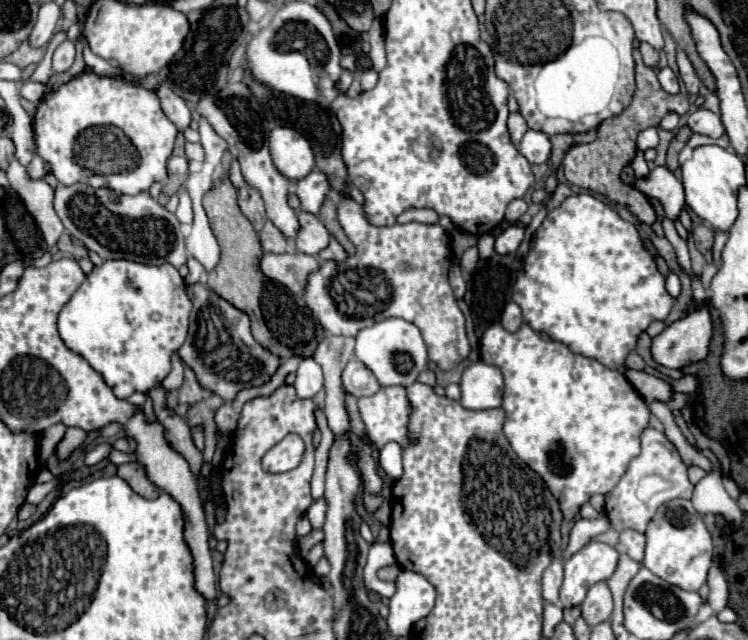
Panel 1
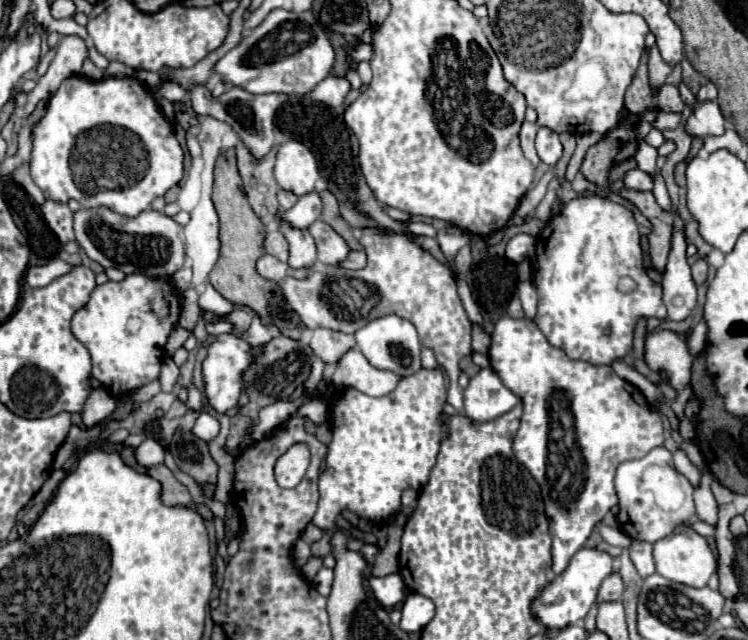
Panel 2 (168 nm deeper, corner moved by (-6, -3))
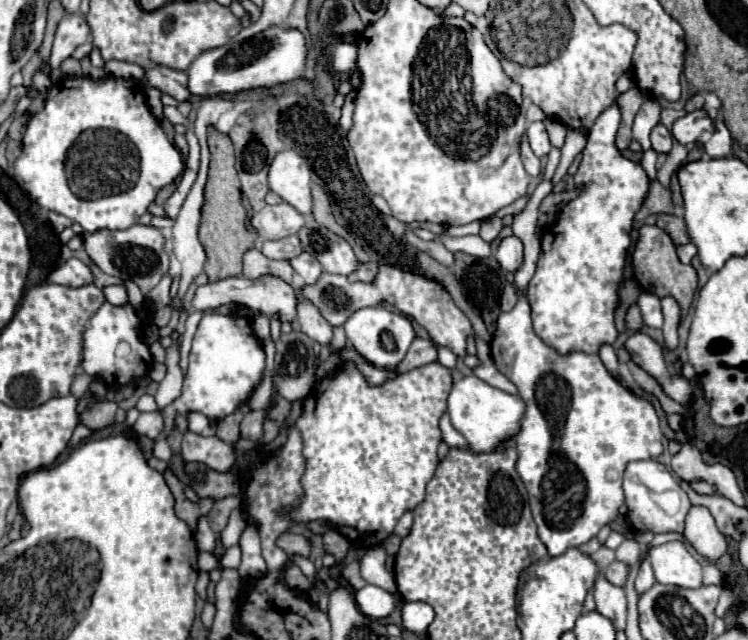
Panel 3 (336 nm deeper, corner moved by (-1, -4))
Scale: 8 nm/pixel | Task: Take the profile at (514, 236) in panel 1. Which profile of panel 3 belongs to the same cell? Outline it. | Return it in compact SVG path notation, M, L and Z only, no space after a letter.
M506 237L502 239L498 251L496 251L496 261L504 271L514 273L522 265L522 241L518 237Z

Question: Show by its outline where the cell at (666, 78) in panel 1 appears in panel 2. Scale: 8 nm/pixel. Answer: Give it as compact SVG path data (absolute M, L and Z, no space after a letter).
M681 82L677 88L679 88L683 101L693 108L693 114L689 116L689 120L685 124L685 130L691 136L699 136L699 138L721 136L725 132L725 118L719 110L717 102L701 102L699 104L685 82Z

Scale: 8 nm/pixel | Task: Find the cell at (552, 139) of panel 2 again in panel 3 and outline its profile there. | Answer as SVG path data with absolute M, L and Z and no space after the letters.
M536 121L536 123L530 123L528 125L528 143L534 151L536 157L544 157L548 155L548 151L552 149L550 145L550 139L548 139L548 133L546 133L546 127L544 127L544 121Z

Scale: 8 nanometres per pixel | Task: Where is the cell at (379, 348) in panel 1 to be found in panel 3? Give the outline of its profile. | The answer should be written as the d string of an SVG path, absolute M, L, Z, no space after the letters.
M380 305L354 311L346 319L344 331L346 331L346 337L348 337L350 345L362 357L366 357L370 363L374 363L376 367L396 367L404 359L404 355L406 355L412 339L416 337L412 321L406 315L394 313L388 307L380 307Z

